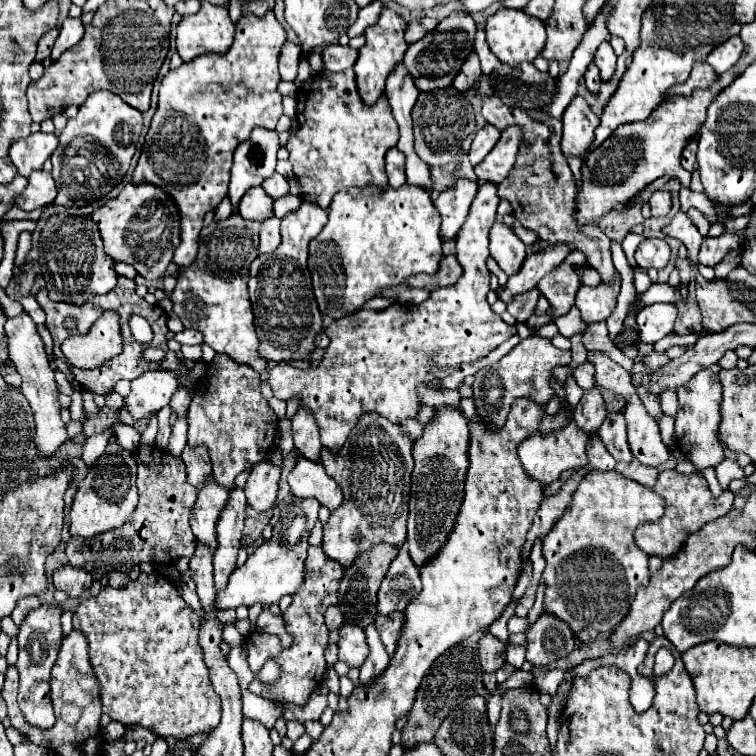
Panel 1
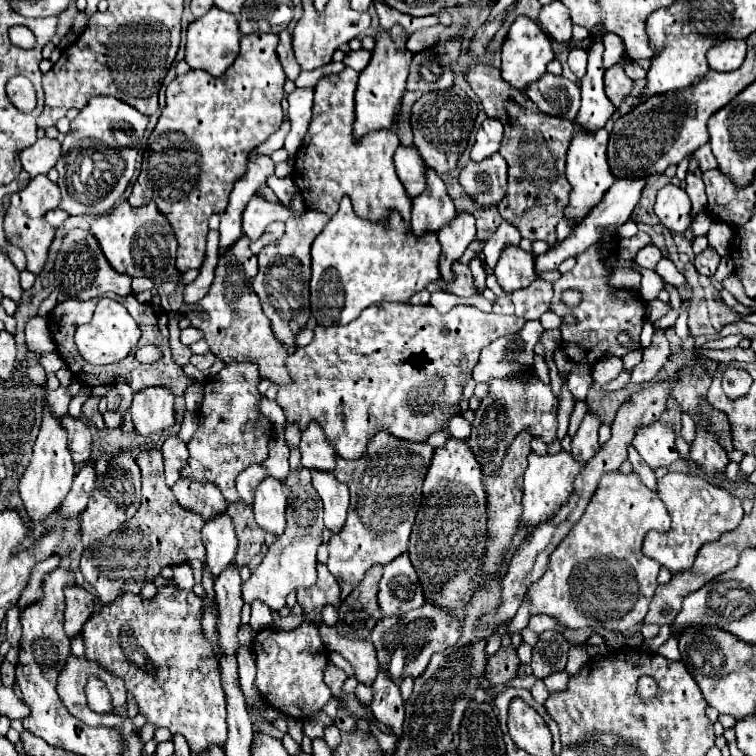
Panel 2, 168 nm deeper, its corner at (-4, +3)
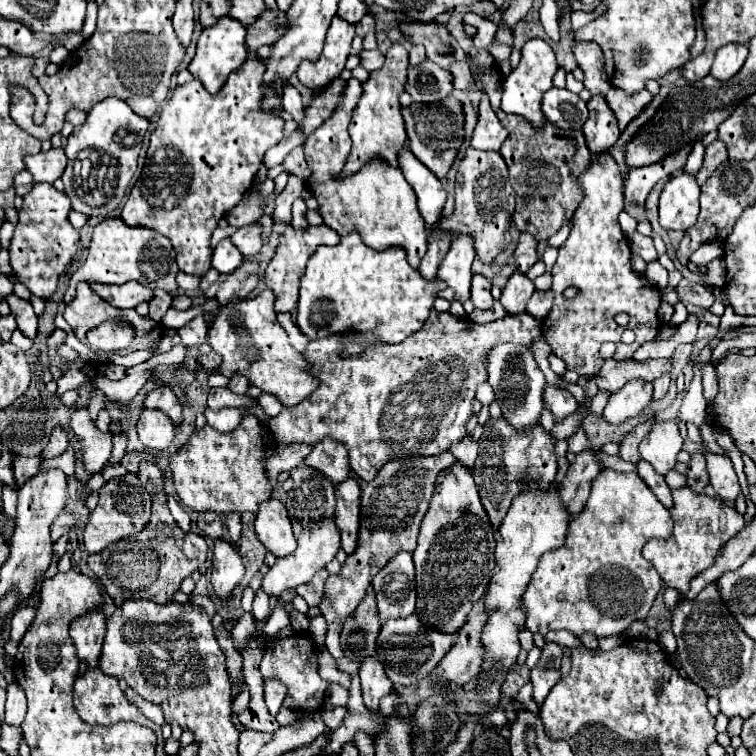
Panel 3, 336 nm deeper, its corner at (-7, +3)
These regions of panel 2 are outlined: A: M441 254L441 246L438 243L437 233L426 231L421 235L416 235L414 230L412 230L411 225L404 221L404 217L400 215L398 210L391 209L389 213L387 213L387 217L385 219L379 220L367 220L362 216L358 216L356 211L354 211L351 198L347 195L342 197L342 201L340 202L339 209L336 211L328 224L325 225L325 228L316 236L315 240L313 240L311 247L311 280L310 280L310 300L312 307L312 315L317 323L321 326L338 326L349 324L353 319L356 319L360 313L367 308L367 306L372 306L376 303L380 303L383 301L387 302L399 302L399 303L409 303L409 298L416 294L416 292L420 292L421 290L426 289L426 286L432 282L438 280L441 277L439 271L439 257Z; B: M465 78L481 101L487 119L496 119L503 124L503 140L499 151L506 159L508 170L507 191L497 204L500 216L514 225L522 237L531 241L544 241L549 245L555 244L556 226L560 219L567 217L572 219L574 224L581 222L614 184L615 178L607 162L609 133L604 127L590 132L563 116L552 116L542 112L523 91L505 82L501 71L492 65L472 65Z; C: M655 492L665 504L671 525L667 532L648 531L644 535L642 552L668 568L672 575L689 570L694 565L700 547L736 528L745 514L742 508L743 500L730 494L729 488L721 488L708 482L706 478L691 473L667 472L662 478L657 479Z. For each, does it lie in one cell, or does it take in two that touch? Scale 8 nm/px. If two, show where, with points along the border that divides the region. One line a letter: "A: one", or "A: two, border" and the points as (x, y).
A: one
B: two, border (575, 123), (564, 156), (565, 178), (571, 186), (565, 216)
C: one

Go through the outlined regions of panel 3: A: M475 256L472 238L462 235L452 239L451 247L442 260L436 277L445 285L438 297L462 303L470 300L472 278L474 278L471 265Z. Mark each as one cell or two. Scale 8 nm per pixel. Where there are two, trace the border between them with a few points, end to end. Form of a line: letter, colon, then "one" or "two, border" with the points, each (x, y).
A: one

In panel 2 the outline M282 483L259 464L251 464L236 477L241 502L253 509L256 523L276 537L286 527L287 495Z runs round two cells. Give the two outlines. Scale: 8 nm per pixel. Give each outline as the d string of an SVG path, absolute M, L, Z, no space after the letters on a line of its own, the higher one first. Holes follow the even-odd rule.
M251 464L236 477L236 489L240 495L241 502L248 506L253 505L255 500L255 490L257 484L260 484L264 477L268 477L268 472L259 466L259 464Z
M271 475L264 477L257 484L255 500L251 506L256 523L276 537L283 534L286 527L287 495L282 483Z

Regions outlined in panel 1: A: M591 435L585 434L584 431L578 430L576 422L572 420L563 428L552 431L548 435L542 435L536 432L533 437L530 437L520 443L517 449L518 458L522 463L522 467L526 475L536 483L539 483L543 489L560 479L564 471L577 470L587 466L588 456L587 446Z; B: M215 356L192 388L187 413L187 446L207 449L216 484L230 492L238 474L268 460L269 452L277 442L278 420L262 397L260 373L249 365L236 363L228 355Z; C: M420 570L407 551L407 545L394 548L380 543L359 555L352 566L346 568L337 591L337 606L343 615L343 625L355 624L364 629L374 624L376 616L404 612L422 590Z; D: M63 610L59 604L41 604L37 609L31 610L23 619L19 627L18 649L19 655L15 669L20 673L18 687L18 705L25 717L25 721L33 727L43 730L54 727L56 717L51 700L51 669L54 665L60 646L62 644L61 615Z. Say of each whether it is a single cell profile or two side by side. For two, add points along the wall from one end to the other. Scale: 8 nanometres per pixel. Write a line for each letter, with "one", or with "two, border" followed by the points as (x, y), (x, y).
A: one
B: one
C: two, border (399, 548), (390, 561), (377, 589), (376, 610), (379, 613)
D: one

